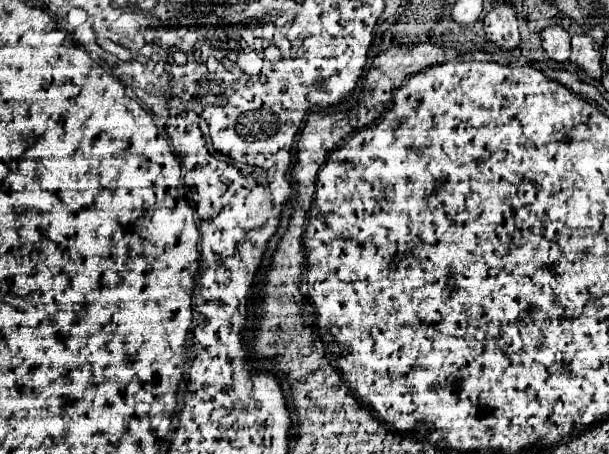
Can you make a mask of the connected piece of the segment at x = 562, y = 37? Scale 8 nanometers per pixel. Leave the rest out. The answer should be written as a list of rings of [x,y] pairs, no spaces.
[[[546,27],[542,33],[542,47],[556,63],[566,63],[570,57],[570,35],[562,27]]]

